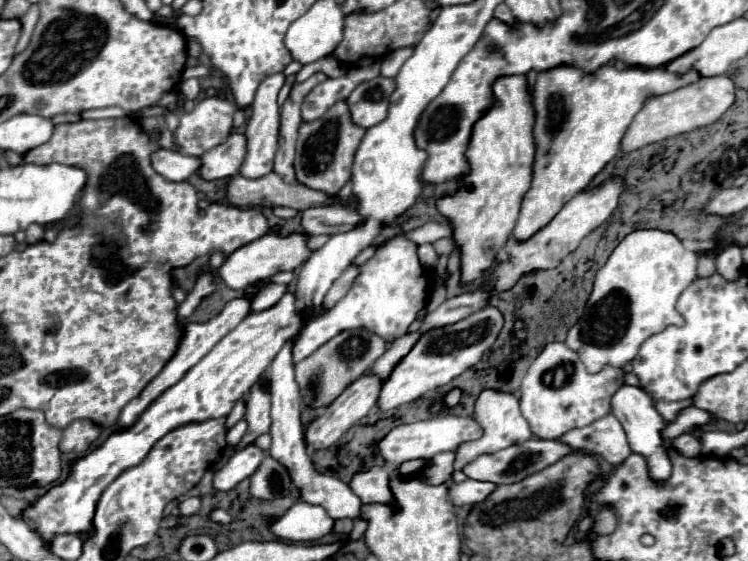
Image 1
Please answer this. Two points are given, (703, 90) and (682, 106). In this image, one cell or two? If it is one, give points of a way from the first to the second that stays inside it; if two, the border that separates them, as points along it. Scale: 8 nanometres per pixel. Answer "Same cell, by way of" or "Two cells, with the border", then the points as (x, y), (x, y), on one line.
Same cell, by way of (693, 101)

